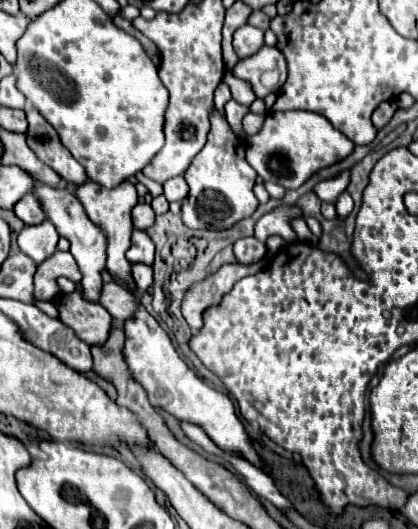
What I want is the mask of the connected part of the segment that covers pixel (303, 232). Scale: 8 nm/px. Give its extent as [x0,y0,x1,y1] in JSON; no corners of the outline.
[291,217,319,246]

